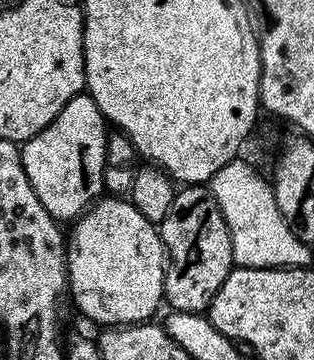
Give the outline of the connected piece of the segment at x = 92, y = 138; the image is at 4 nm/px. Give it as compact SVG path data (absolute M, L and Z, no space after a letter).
M89 93L72 97L49 125L21 144L24 173L53 219L77 220L103 194L104 149L108 124Z

